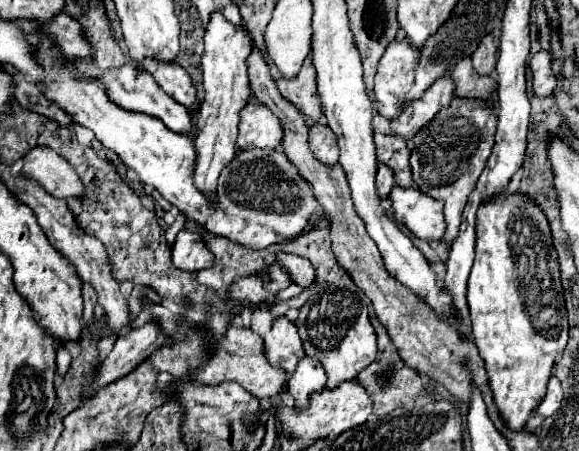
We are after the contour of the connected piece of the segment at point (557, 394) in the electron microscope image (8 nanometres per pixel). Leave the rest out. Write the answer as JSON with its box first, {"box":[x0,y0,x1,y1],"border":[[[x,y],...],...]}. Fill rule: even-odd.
{"box":[536,376,562,416],"border":[[[552,376],[550,378],[550,382],[548,382],[548,392],[546,392],[546,396],[544,396],[544,400],[540,402],[540,406],[536,408],[536,414],[540,414],[540,416],[552,416],[552,414],[556,414],[558,412],[558,408],[562,406],[562,388],[560,388],[560,382],[558,382],[558,378],[556,376]]]}

